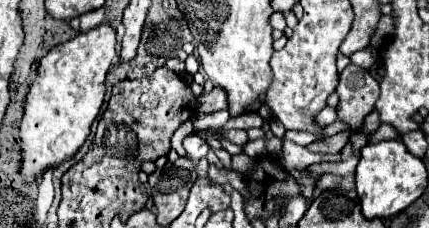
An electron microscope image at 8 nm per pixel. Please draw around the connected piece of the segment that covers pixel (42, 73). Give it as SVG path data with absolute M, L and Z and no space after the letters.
M101 23L85 33L79 33L75 39L61 43L53 47L41 61L37 69L37 79L33 81L27 101L25 101L25 115L19 125L19 137L21 137L21 153L23 153L23 167L21 175L25 181L33 181L39 173L43 173L49 167L57 167L61 161L75 155L75 151L83 145L83 141L89 135L91 123L97 119L103 97L105 97L105 75L109 67L119 59L117 55L117 31L109 23Z

